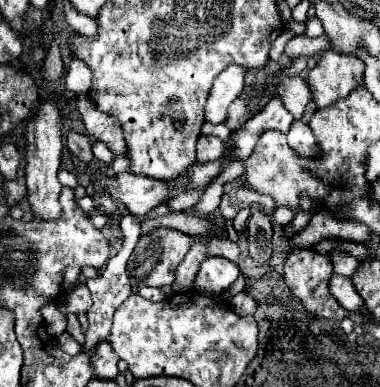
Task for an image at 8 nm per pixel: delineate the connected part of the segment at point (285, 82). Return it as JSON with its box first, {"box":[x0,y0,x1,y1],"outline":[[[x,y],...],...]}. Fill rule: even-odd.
{"box":[272,76,312,119],"outline":[[[300,76],[282,77],[278,83],[278,89],[274,91],[272,99],[276,96],[282,97],[286,109],[294,115],[294,119],[302,117],[302,109],[306,109],[306,103],[312,101],[312,93],[308,84]]]}

